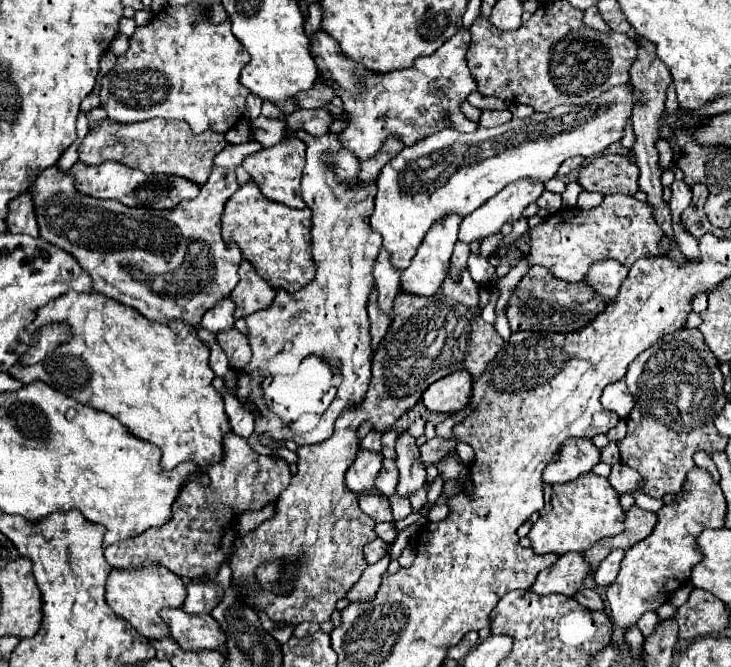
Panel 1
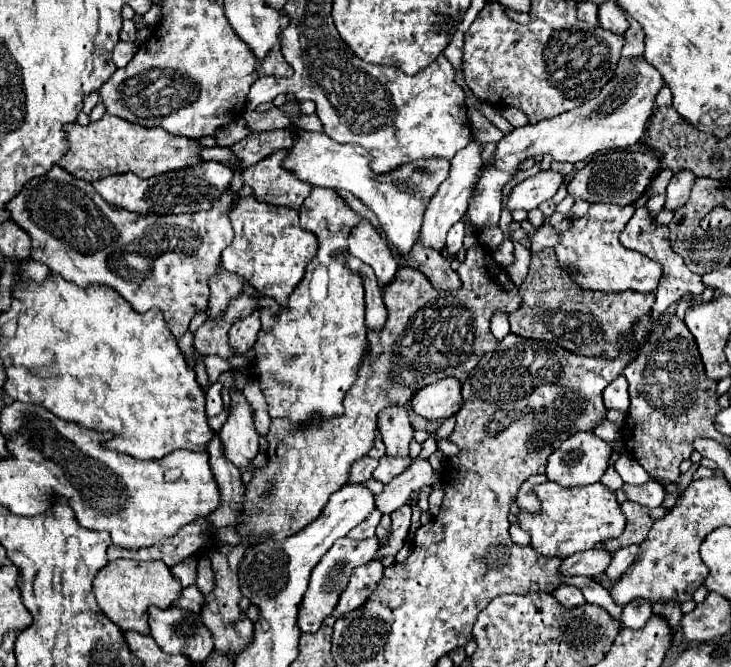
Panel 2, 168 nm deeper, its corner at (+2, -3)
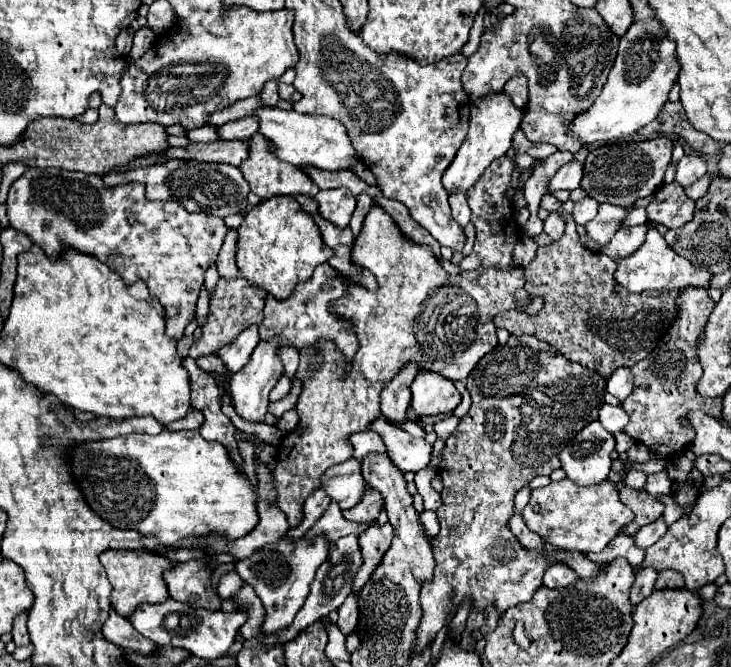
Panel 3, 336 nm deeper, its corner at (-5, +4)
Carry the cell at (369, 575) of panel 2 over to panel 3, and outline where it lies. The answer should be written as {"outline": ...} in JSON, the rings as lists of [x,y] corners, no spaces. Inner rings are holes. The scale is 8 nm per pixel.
{"outline":[[[350,593],[350,597],[344,601],[344,605],[338,609],[338,627],[344,635],[348,635],[356,623],[358,623],[358,593]]]}

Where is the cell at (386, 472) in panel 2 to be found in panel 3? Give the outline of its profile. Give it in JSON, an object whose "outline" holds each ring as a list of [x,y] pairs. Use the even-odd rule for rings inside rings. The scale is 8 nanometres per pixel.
{"outline":[[[376,419],[372,423],[372,431],[380,433],[382,441],[386,443],[386,453],[390,461],[400,471],[420,471],[430,463],[432,445],[428,445],[424,439],[414,439],[410,433],[400,427],[394,427],[384,419]]]}

